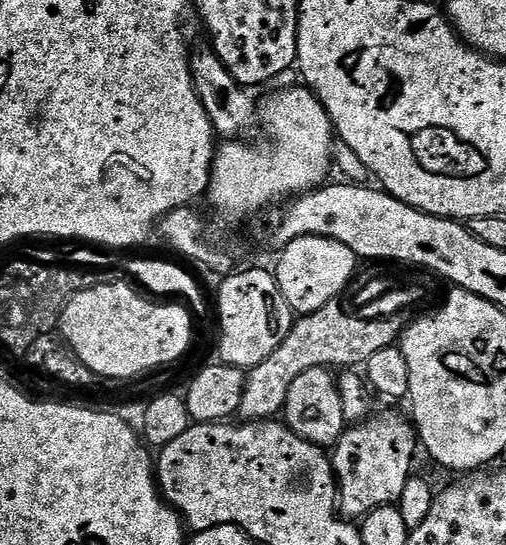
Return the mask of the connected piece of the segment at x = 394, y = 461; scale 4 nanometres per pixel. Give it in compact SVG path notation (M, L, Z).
M389 412L382 416L377 414L356 426L346 427L345 433L337 440L331 459L333 472L337 475L339 512L342 517L357 522L383 506L396 505L397 499L403 494L403 486L407 486L410 476L414 475L413 455L419 452L416 427L406 417L405 420L401 416L392 416Z

